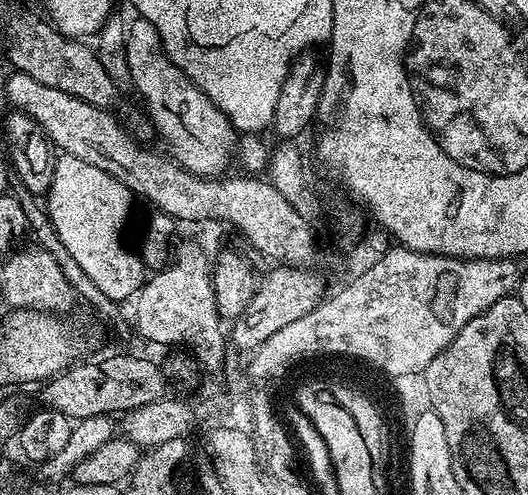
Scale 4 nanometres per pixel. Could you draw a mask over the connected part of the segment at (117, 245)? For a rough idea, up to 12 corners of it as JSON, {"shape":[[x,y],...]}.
{"shape":[[60,153],[46,212],[107,297],[146,282],[124,244],[134,202],[98,165]]}

